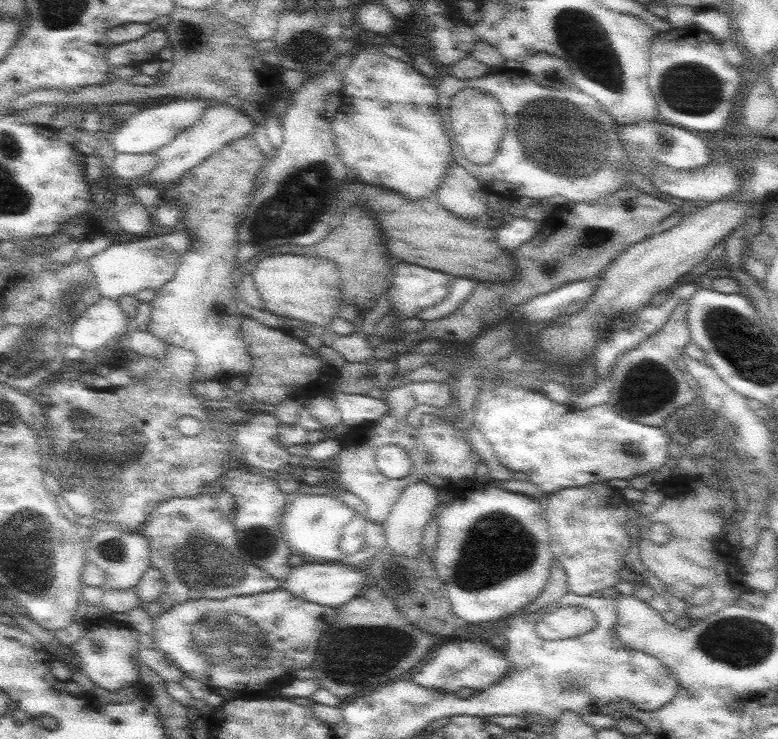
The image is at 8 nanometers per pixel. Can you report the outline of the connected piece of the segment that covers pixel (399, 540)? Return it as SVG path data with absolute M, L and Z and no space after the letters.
M417 480L404 489L402 496L392 507L391 513L383 525L387 539L386 548L392 551L392 555L404 555L408 559L418 559L422 555L424 530L428 522L436 518L437 508L441 500L438 489L427 480Z

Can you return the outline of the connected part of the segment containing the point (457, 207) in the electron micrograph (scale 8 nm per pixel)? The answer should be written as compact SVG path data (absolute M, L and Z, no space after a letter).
M454 160L436 196L438 205L466 220L485 219L487 199L491 197L482 189L479 181Z

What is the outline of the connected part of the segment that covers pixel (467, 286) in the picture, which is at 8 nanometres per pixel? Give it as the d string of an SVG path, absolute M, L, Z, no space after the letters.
M455 277L450 294L434 306L418 313L417 318L425 321L435 321L449 314L452 314L466 299L473 294L477 285L477 280L473 278Z

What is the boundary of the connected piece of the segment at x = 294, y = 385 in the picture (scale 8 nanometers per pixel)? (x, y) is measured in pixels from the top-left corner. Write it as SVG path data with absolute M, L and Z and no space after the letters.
M244 317L242 334L252 355L252 368L245 374L245 388L235 399L243 403L250 413L257 411L258 404L266 403L276 406L304 386L316 382L328 365L319 356L313 341L304 341L295 337L288 329L272 329L264 324Z

